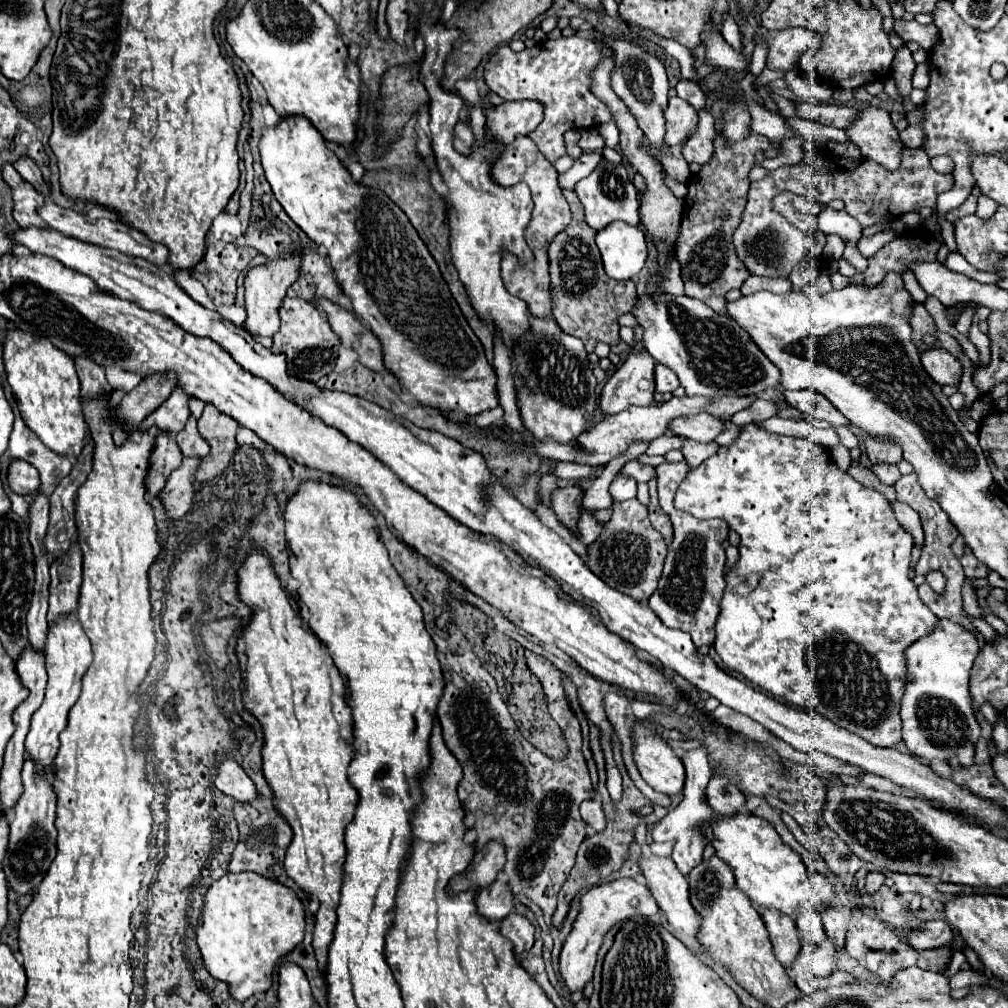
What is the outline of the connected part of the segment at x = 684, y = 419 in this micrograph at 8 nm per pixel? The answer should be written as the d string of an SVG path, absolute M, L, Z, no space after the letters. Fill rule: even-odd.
M695 414L695 416L681 416L669 424L669 430L675 436L691 438L695 442L711 442L723 432L723 420L713 418L711 414Z

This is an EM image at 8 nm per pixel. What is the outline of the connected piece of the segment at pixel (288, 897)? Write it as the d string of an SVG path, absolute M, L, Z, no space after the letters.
M253 872L225 874L209 886L205 892L205 904L201 912L201 926L197 926L197 946L201 950L205 970L215 978L229 984L229 994L245 1002L257 992L267 992L273 982L273 968L279 958L289 954L305 934L305 910L301 900L285 886L267 880Z

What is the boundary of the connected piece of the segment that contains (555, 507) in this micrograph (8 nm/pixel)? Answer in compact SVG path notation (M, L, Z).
M569 482L565 486L559 486L551 494L551 510L555 518L571 532L577 534L577 522L583 512L579 498L583 494L581 482Z

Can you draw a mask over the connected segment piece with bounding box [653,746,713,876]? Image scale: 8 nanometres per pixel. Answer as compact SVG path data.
M701 746L697 750L689 750L683 754L683 766L685 766L685 786L683 786L683 800L653 828L653 840L655 842L673 842L673 862L677 864L677 870L687 876L697 864L701 864L701 856L703 856L703 848L705 842L701 840L701 830L699 824L705 820L713 818L713 810L709 808L707 800L705 800L705 786L709 784L711 778L711 764L707 758L707 750Z

